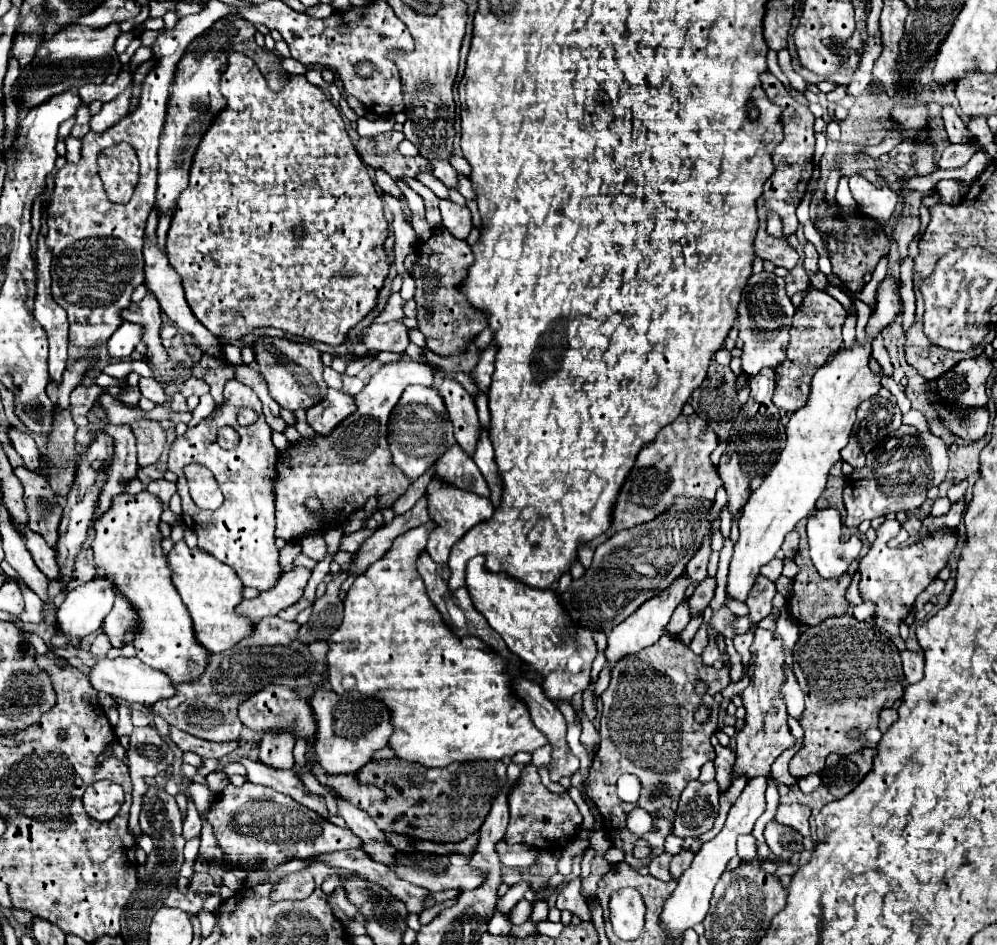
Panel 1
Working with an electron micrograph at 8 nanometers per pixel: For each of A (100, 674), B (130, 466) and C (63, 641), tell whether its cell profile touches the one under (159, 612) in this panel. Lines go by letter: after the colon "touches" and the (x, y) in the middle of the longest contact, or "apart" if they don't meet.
A: touches (155, 668)
B: touches (109, 505)
C: touches (110, 580)

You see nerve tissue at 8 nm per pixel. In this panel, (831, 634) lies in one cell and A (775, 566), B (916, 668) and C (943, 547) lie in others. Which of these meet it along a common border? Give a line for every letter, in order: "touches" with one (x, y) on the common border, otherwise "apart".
A: apart
B: touches (902, 668)
C: touches (880, 629)

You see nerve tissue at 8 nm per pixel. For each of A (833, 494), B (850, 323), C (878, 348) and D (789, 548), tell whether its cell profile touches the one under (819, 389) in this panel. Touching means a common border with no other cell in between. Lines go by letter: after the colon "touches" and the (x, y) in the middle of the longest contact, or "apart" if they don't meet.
A: touches (821, 493)
B: touches (850, 348)
C: touches (871, 342)
D: touches (784, 538)

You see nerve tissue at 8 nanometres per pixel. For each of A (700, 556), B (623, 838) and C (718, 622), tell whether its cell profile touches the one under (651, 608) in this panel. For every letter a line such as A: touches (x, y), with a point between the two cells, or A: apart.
A: touches (687, 576)
B: touches (641, 649)
C: apart

